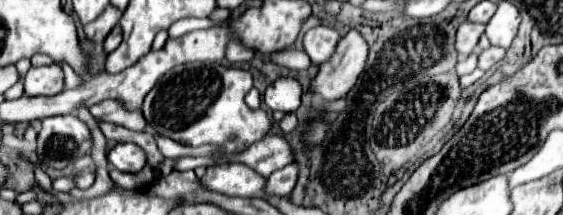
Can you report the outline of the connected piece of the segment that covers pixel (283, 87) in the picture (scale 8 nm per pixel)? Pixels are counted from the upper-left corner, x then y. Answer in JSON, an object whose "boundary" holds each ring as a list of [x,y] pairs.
{"boundary":[[[280,77],[276,79],[272,85],[266,87],[264,93],[264,103],[274,111],[296,111],[300,107],[300,95],[302,95],[302,87],[296,79],[292,77]]]}

